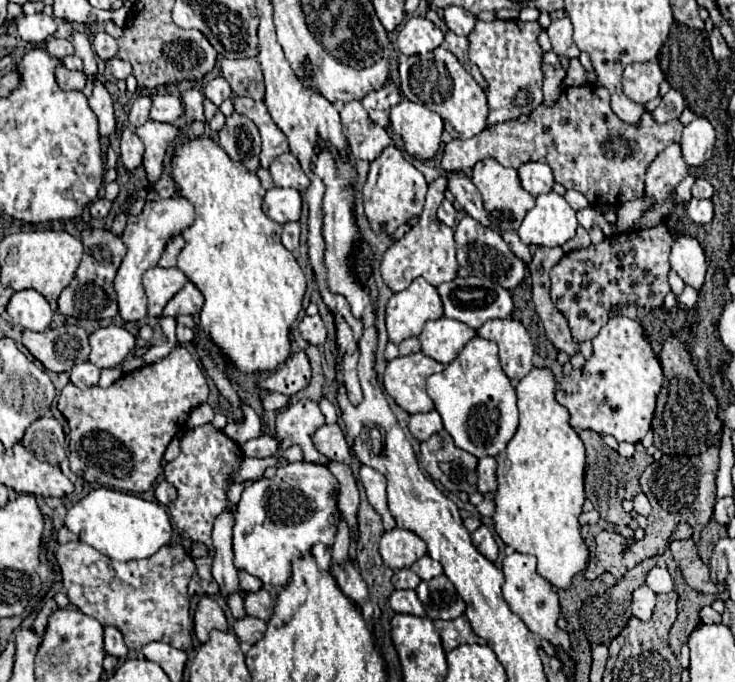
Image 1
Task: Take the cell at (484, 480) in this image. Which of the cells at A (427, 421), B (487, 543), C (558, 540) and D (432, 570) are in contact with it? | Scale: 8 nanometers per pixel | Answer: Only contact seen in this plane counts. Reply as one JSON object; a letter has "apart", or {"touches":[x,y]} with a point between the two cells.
{"A":"apart","B":"apart","C":{"touches":[496,475]},"D":"apart"}

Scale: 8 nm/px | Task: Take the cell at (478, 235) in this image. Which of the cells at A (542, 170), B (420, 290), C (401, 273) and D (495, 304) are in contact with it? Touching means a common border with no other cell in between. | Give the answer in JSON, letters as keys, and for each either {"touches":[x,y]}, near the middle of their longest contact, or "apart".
{"A":"apart","B":"apart","C":{"touches":[455,248]},"D":{"touches":[491,280]}}

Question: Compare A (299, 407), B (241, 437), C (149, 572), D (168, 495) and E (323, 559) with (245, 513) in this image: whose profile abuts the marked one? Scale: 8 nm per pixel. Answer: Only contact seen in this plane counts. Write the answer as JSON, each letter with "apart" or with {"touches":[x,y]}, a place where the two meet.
{"A":{"touches":[315,462]},"B":"apart","C":"apart","D":"apart","E":{"touches":[322,545]}}

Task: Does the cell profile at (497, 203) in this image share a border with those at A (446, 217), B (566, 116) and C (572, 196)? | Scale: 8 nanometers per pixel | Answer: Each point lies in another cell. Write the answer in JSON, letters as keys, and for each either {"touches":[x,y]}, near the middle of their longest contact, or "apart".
{"A":"apart","B":{"touches":[497,160]},"C":"apart"}

